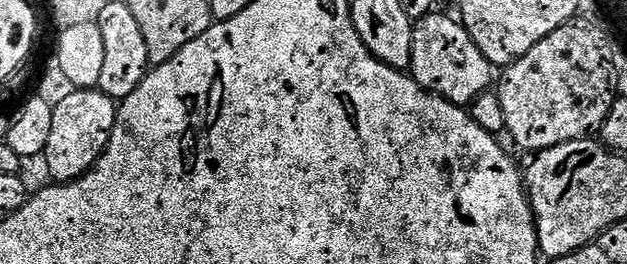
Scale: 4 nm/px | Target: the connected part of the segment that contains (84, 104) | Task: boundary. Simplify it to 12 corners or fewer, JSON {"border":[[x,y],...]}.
{"border":[[74,89],[53,106],[43,155],[54,183],[92,170],[118,103]]}

